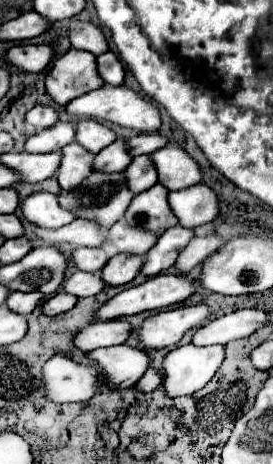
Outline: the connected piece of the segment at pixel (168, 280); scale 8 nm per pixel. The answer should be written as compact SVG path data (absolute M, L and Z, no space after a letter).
M167 273L167 275L151 277L151 279L147 279L145 283L137 285L137 287L123 289L123 291L117 293L115 297L111 297L111 299L109 299L105 305L101 305L99 311L93 315L93 323L95 323L95 321L119 319L119 317L127 317L127 315L137 315L137 313L143 313L143 311L159 311L159 309L171 307L171 305L175 305L175 303L185 301L197 287L199 287L197 279L189 279L189 277L183 277L183 275Z

